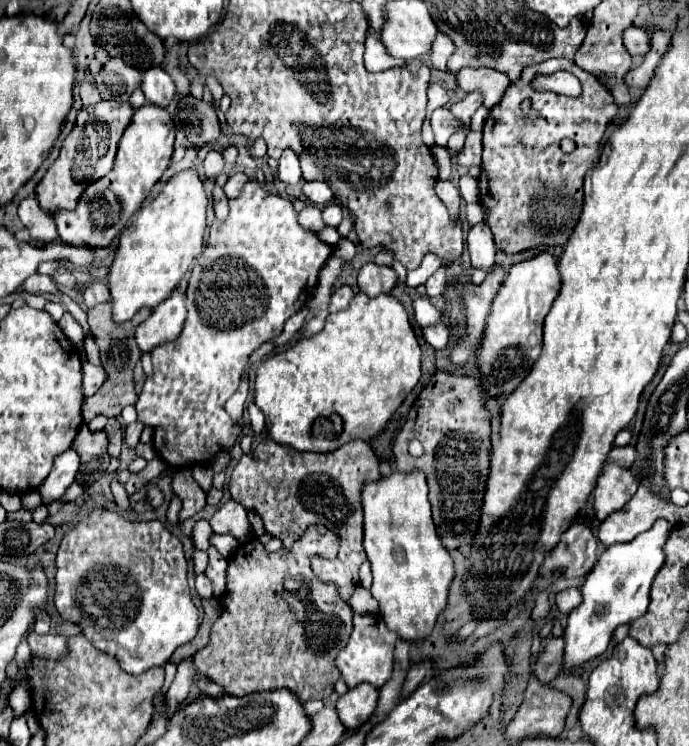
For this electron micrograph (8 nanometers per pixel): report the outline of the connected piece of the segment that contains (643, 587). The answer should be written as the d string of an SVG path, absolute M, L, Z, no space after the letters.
M656 520L650 530L638 534L632 542L614 544L600 554L594 568L586 576L584 586L580 588L582 604L568 614L568 624L564 628L564 672L572 672L584 662L606 652L618 624L628 624L646 614L650 586L664 562L662 546L668 540L670 530L670 522Z

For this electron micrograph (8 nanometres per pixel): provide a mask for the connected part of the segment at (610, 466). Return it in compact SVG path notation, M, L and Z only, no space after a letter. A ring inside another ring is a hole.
M608 460L592 494L596 520L602 522L606 516L620 510L632 498L636 488L638 488L638 482L632 470L622 468L616 462Z

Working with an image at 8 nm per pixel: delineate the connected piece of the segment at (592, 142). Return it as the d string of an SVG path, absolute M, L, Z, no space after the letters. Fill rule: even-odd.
M554 58L554 60L546 60L544 64L528 66L528 68L524 68L524 74L522 74L520 82L510 84L510 88L506 90L504 98L490 110L490 116L488 116L488 120L486 120L486 124L484 124L484 156L482 156L482 174L480 174L480 196L478 196L478 198L480 198L480 204L488 210L488 220L486 220L486 224L490 226L490 230L492 230L492 234L494 234L494 240L496 240L496 244L498 244L498 250L502 250L504 254L518 254L518 252L524 252L524 250L530 250L530 248L538 248L538 246L566 246L566 242L568 242L568 238L570 238L574 226L578 224L578 218L580 218L580 212L582 212L582 206L584 206L584 190L582 190L584 174L586 174L592 166L596 166L596 162L598 162L598 158L600 158L600 144L602 144L604 130L606 130L606 126L612 122L612 118L614 118L616 114L618 114L618 104L614 102L612 92L610 92L594 74L582 70L576 62L566 60L566 58ZM558 70L568 70L568 72L572 72L572 74L576 74L576 76L580 78L582 90L584 90L582 96L572 98L572 96L562 96L562 94L556 94L556 92L538 92L538 90L532 88L532 80L534 80L538 74L540 74L540 76L550 76L550 74L554 74L554 72L558 72ZM526 98L532 102L532 108L530 108L528 116L520 116L520 102L524 102ZM562 138L572 138L572 140L576 142L576 150L570 152L570 154L562 152L562 150L560 150L560 140L562 140Z

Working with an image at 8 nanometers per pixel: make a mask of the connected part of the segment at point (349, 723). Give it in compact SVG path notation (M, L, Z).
M360 684L356 688L350 688L346 694L342 694L336 702L336 712L340 722L348 730L360 728L374 712L378 704L378 690L368 684Z

